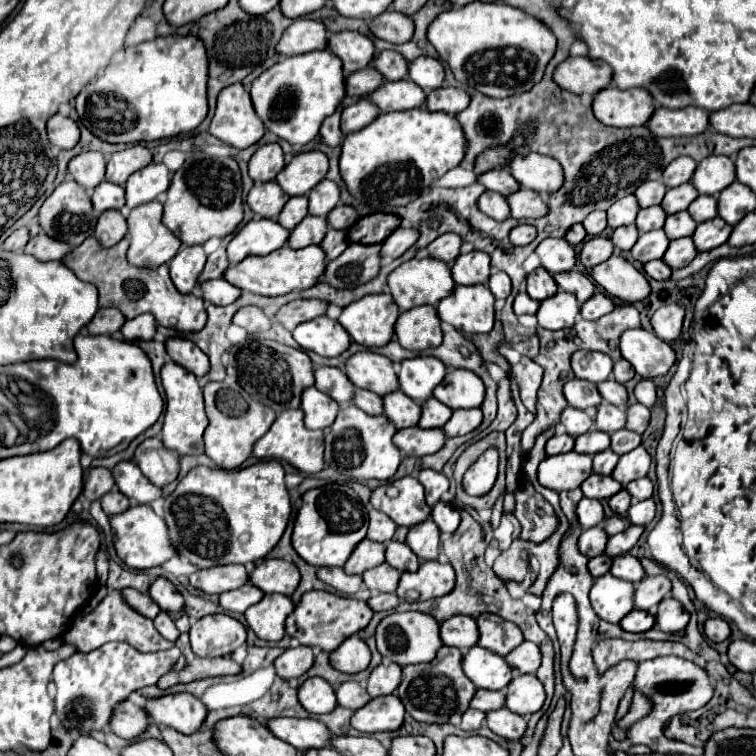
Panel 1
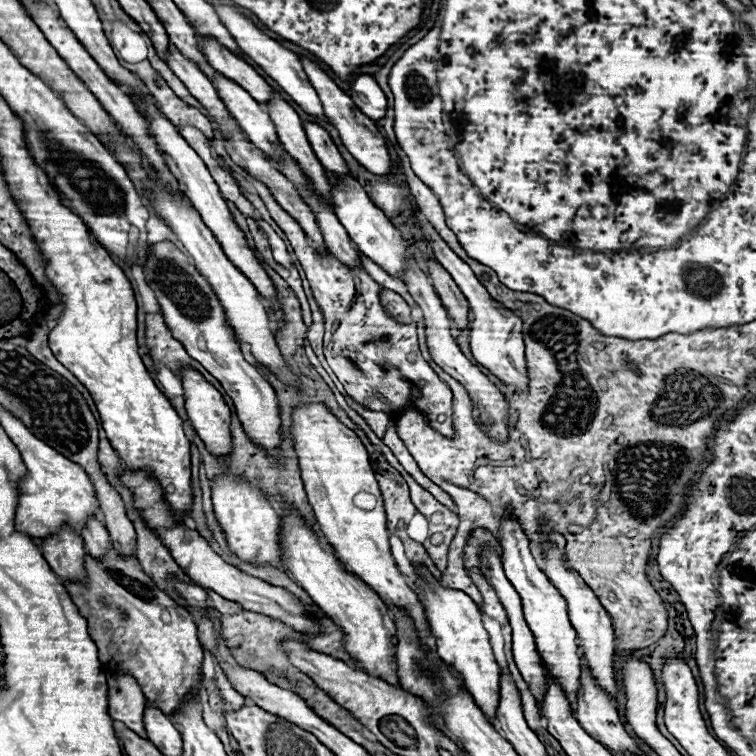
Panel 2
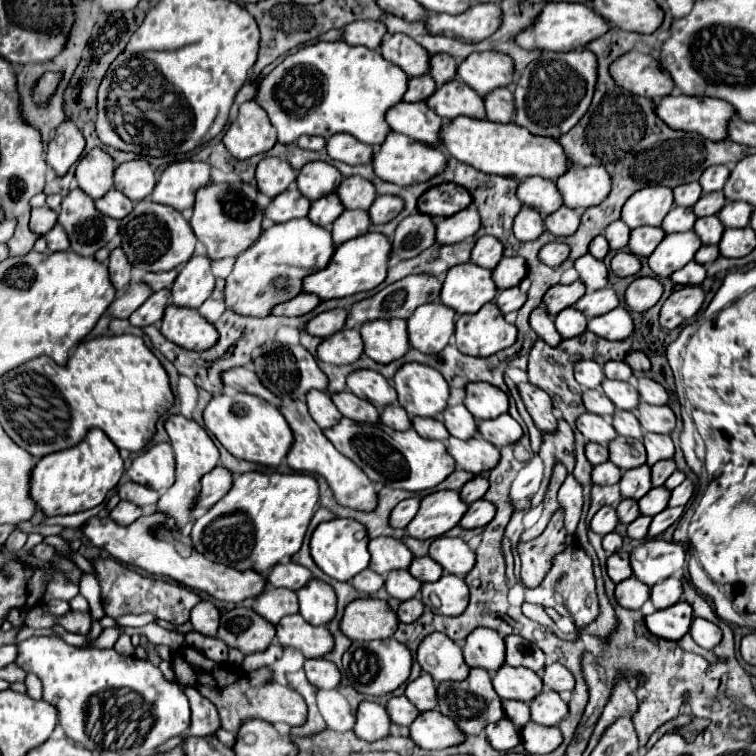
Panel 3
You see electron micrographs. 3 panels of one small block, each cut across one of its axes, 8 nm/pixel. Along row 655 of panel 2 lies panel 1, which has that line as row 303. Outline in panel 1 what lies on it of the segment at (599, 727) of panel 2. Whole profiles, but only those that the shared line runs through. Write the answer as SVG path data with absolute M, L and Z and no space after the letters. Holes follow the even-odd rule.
M578 270L558 272L558 274L554 274L554 280L556 280L556 284L558 284L560 290L574 294L580 304L584 304L584 302L596 292L594 282L592 282L588 276L580 274Z

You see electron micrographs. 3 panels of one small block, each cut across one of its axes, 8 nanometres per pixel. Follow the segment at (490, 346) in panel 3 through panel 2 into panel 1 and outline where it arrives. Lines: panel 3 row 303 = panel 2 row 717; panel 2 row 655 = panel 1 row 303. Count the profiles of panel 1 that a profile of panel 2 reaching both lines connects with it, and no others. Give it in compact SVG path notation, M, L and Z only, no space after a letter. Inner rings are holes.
M484 284L454 286L436 310L440 320L464 334L486 334L494 328L494 296Z

